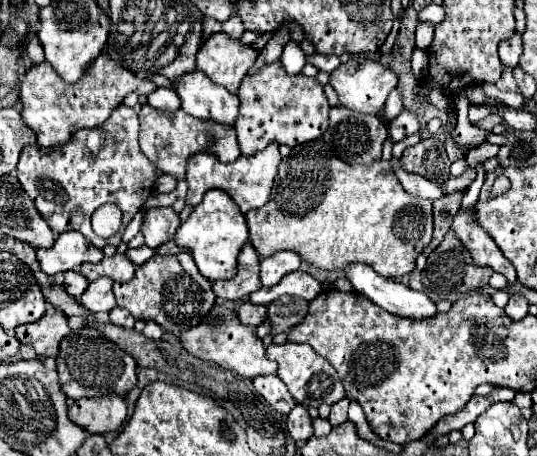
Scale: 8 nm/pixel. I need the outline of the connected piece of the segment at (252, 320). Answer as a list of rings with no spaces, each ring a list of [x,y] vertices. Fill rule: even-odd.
[[[244,302],[238,310],[238,320],[246,326],[260,326],[266,320],[266,308],[254,306],[250,302]]]

